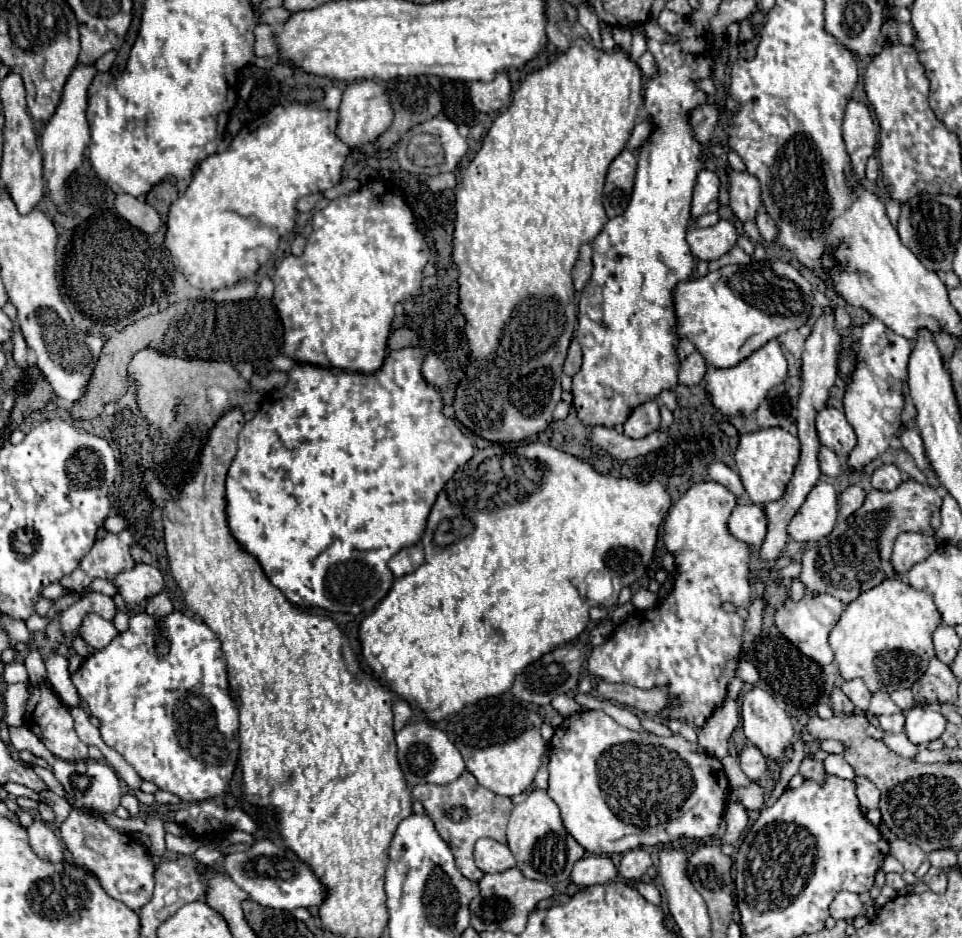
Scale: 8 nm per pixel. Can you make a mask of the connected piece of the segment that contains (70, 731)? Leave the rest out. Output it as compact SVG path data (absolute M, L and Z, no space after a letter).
M41 682L41 684L33 684L29 690L29 698L25 704L25 726L47 746L47 750L61 758L61 760L69 760L69 762L79 762L87 758L87 744L83 744L77 734L75 734L75 722L71 718L69 708L61 702L59 694L53 690L51 684Z

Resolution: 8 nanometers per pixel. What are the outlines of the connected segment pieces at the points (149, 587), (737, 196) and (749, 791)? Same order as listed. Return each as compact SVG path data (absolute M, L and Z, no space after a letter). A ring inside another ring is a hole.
M137 564L135 568L117 574L115 584L119 586L123 600L133 606L159 594L163 590L163 576L155 566Z
M731 172L729 174L729 194L731 194L731 208L741 222L755 222L761 202L761 186L755 176L749 172Z
M747 784L747 786L737 786L735 788L735 794L739 798L739 804L745 808L745 810L761 810L763 806L763 794L765 794L765 788L761 784Z

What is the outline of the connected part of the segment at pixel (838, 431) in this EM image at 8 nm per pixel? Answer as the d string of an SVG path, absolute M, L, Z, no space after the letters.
M825 408L817 414L817 434L819 434L821 444L831 448L839 458L847 458L851 454L851 450L855 448L855 444L857 444L855 432L853 432L851 424L845 420L845 414L841 410L835 410L835 408Z

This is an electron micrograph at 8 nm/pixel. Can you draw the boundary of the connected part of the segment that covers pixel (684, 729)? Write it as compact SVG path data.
M665 720L663 722L665 726L671 728L671 732L677 732L681 736L685 736L689 742L695 742L697 740L697 734L695 734L695 726L683 722L683 720Z

